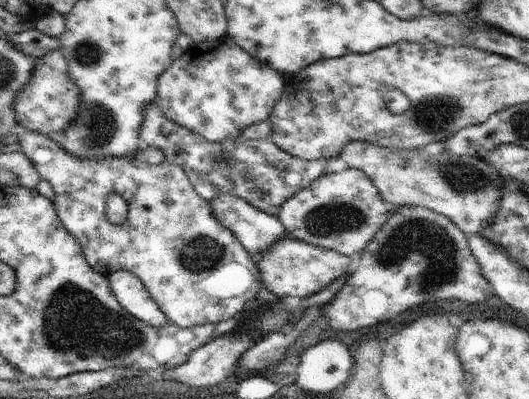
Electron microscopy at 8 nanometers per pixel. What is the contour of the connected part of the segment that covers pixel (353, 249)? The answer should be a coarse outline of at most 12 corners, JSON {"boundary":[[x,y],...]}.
{"boundary":[[361,170],[318,177],[277,219],[357,257],[391,205]]}

